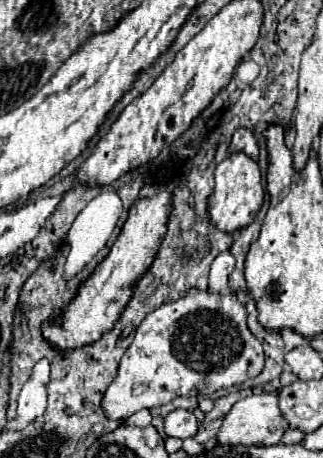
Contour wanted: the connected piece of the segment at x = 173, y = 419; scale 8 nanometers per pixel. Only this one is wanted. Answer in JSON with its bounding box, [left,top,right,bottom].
[165,410,199,440]

